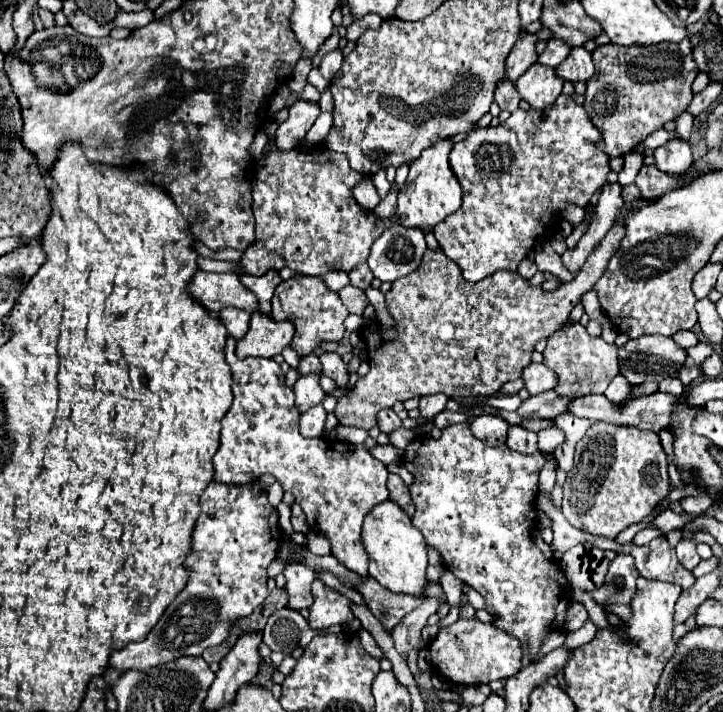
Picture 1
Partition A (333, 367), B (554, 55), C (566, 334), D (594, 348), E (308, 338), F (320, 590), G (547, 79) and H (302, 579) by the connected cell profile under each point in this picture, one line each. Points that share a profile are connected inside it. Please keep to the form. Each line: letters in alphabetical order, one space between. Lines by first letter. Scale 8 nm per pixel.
A
B
C D
E
F
G
H

